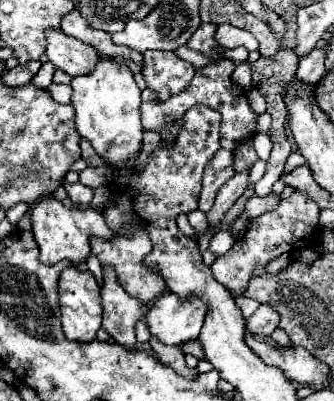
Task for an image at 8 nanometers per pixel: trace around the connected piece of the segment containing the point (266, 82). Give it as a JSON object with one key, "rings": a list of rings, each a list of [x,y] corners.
{"rings":[[[280,50],[274,58],[260,58],[252,64],[252,86],[264,96],[266,100],[266,112],[272,116],[272,124],[270,124],[270,130],[268,130],[268,136],[272,140],[272,154],[270,154],[270,160],[268,160],[268,166],[266,166],[266,172],[264,176],[254,184],[254,192],[258,196],[266,196],[272,192],[272,186],[274,182],[280,178],[282,170],[284,170],[284,164],[286,164],[286,158],[288,154],[292,152],[290,150],[290,144],[288,144],[288,138],[286,138],[286,118],[288,118],[288,110],[286,110],[286,104],[284,104],[284,90],[288,88],[288,82],[292,82],[294,74],[296,74],[296,66],[298,66],[298,60],[296,56],[292,54],[292,50]]]}

